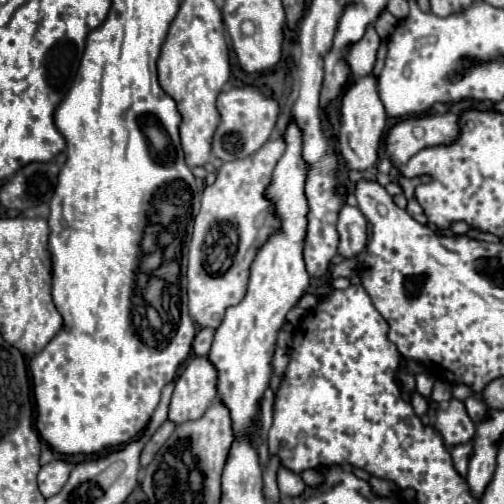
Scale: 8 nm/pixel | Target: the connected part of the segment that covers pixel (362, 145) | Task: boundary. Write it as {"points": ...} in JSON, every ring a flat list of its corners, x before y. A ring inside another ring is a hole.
{"points":[[367,74,347,84,341,96,341,130,339,130,339,152,349,168,365,170,377,162,377,148,385,130,387,114,379,100,377,76]]}

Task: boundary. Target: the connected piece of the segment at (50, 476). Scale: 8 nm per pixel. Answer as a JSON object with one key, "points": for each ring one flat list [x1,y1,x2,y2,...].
{"points":[[59,458,41,466,41,470,39,470,39,490,41,490,41,494,45,498,51,498,57,492,61,492,63,484,69,478,69,472,71,472,71,462,59,460]]}

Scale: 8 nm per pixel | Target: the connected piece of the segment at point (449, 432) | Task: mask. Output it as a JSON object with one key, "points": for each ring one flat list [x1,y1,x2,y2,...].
{"points":[[455,398,437,408,437,418,433,428,443,436,447,448,467,444,473,440,475,434,473,420,469,418,463,402]]}

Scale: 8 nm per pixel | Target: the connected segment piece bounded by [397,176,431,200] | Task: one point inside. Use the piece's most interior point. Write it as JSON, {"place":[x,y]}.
{"place":[408,185]}

